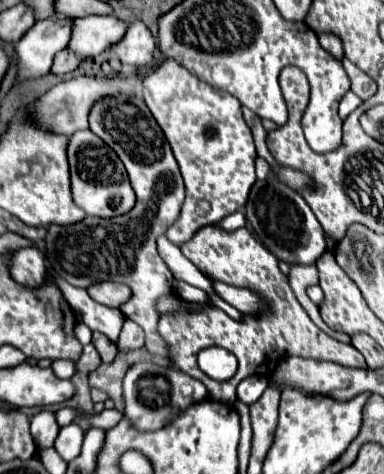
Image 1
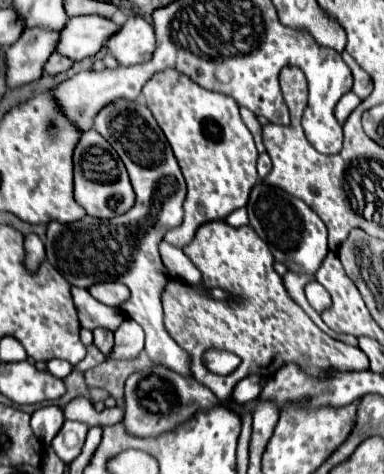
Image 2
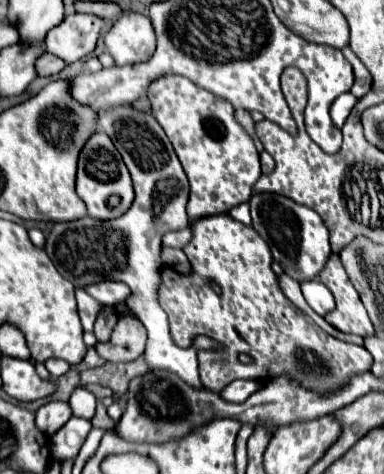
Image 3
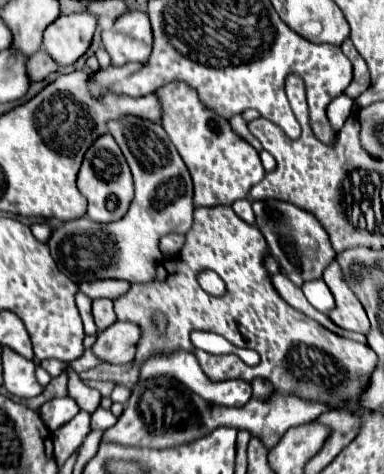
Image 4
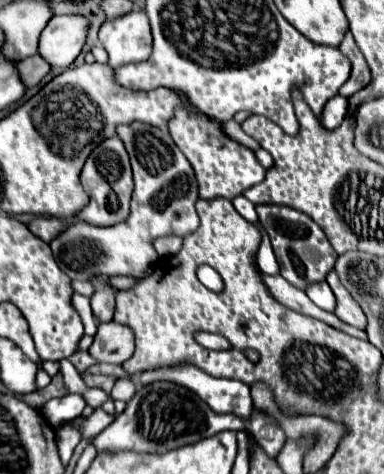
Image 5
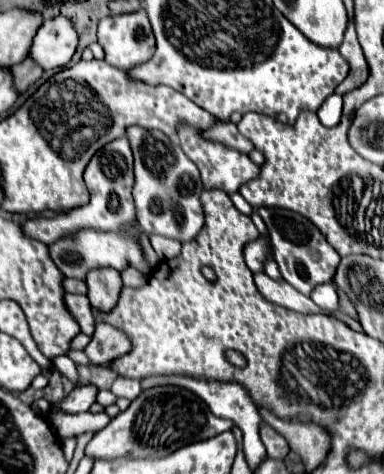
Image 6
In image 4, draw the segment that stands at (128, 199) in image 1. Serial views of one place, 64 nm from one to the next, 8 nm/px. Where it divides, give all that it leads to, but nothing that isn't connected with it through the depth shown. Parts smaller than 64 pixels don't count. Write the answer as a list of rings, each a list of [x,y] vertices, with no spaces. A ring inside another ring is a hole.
[[[110,134],[96,138],[94,144],[84,154],[84,160],[78,172],[78,188],[88,200],[88,216],[94,222],[114,222],[128,212],[128,206],[134,196],[132,174],[126,164],[126,158],[122,156],[116,140]]]

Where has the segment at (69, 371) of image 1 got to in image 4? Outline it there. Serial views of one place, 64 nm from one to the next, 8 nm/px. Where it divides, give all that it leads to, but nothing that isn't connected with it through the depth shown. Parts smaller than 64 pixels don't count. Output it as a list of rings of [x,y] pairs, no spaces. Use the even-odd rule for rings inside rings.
[[[44,360],[44,362],[40,362],[40,366],[42,366],[44,370],[48,370],[52,378],[56,378],[58,374],[62,374],[62,372],[68,368],[68,364],[64,364],[64,362],[60,362],[60,360]]]

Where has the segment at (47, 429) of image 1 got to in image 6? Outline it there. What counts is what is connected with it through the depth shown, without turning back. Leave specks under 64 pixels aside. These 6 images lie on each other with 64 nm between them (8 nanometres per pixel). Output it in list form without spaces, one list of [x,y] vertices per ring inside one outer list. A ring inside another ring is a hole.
[[[94,386],[74,388],[64,400],[52,404],[50,410],[48,410],[48,414],[52,414],[52,412],[66,412],[66,414],[86,412],[96,402],[96,390],[98,388],[94,388]]]

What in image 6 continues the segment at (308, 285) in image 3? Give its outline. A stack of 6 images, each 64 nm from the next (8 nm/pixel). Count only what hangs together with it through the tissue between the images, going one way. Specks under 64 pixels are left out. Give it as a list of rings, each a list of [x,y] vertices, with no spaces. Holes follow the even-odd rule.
[[[328,282],[328,284],[320,284],[320,288],[314,288],[310,298],[320,306],[320,308],[326,308],[326,310],[338,310],[338,294],[334,290],[334,286]]]

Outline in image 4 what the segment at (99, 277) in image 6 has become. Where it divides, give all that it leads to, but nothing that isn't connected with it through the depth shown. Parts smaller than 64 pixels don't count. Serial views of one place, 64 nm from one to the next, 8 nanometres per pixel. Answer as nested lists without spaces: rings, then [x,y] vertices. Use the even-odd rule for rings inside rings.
[[[94,300],[92,312],[94,312],[94,322],[98,326],[98,332],[102,332],[104,328],[108,328],[116,322],[112,300]]]

